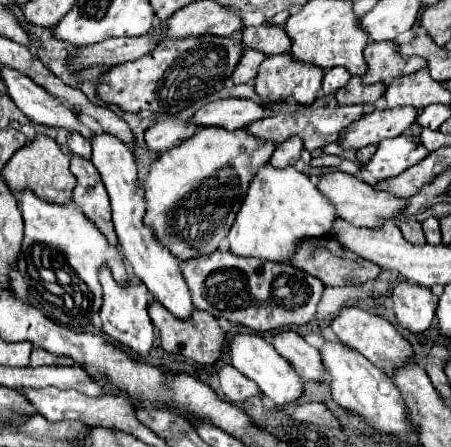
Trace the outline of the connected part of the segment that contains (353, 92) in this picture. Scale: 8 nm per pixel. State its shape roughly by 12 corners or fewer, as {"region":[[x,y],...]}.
{"region":[[351,77],[335,97],[341,105],[373,103],[387,85]]}

